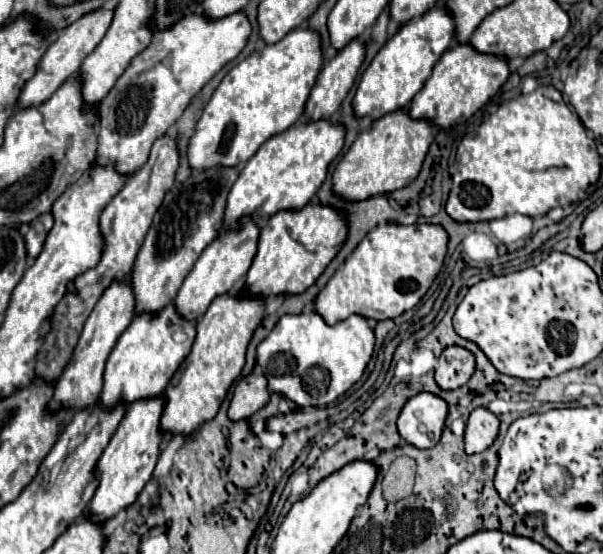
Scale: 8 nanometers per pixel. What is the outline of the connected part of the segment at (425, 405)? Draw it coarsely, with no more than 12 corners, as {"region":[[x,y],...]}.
{"region":[[421,392],[401,410],[397,430],[415,448],[439,442],[447,402]]}

